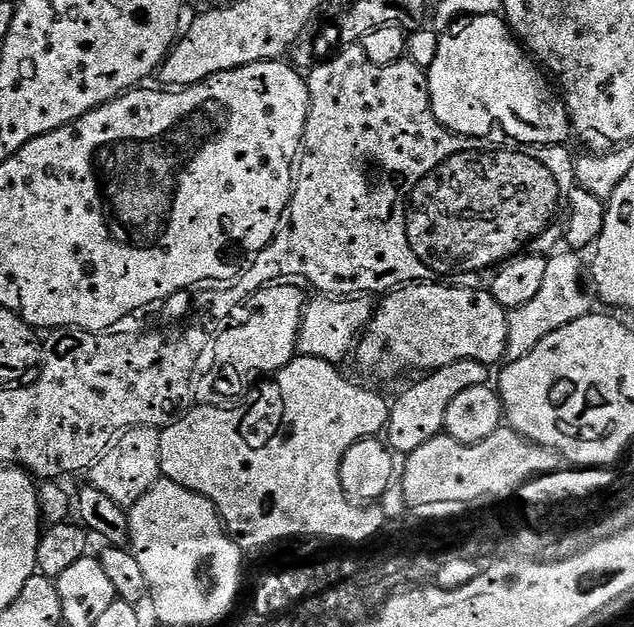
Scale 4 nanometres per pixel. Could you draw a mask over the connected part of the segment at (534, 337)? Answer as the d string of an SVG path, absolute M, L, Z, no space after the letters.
M561 249L547 258L547 278L539 288L539 294L532 301L527 301L519 309L508 312L509 328L507 329L507 349L505 359L512 361L519 357L527 357L543 337L555 333L555 329L563 329L563 325L571 325L571 321L579 321L579 317L590 314L594 310L595 299L585 292L581 278L586 278L587 263L576 250Z

